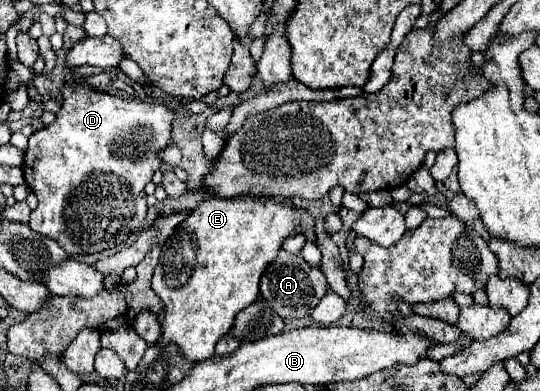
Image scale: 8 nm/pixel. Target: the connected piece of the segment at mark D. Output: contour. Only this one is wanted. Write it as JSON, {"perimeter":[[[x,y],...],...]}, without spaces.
{"perimeter":[[[87,84],[63,88],[63,98],[57,120],[39,132],[33,132],[29,148],[25,150],[25,180],[39,200],[39,206],[31,212],[29,226],[47,238],[53,238],[71,256],[103,252],[127,242],[129,236],[141,228],[147,212],[143,188],[153,172],[161,168],[157,152],[171,144],[173,112],[161,104],[141,100],[129,102],[121,96],[97,92]]]}

